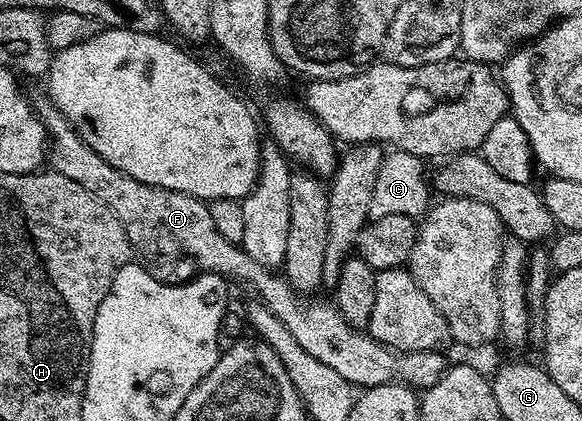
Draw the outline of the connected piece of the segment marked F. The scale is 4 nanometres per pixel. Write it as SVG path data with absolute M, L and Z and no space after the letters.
M53 105L41 108L40 114L48 136L49 166L64 177L72 177L76 185L84 185L88 193L96 196L116 216L120 225L124 225L124 233L128 233L133 254L156 281L177 285L190 282L196 275L209 273L223 276L231 284L243 283L248 290L258 294L255 296L260 302L276 313L284 325L288 325L288 333L296 337L296 345L300 345L304 353L312 353L316 361L324 361L324 365L336 369L344 381L358 389L385 383L404 383L407 387L425 389L436 385L446 372L448 360L442 351L395 351L373 339L365 330L355 329L333 302L310 303L306 307L302 300L305 298L293 291L281 274L256 265L241 246L224 239L203 200L188 193L144 185L144 181L128 177L128 173L108 165L92 145L84 142Z

